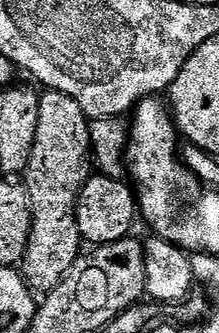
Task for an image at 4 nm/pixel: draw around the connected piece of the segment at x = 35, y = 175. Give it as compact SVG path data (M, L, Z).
M43 91L38 105L40 122L36 122L36 142L32 142L32 158L28 158L24 173L26 196L30 199L30 237L20 271L30 292L45 294L70 273L84 248L76 222L76 206L80 190L92 175L91 121L78 103L63 92Z

